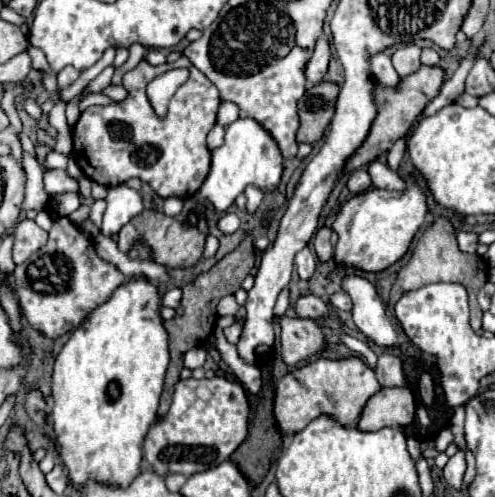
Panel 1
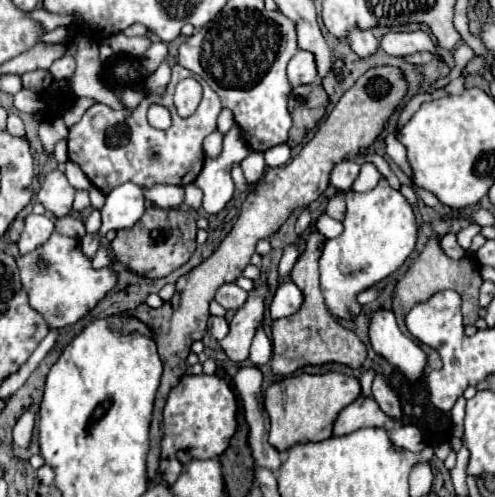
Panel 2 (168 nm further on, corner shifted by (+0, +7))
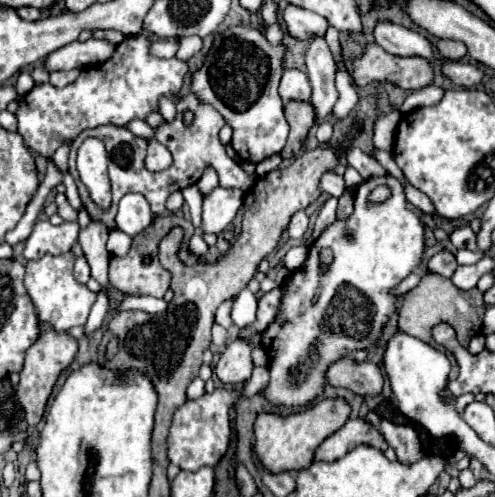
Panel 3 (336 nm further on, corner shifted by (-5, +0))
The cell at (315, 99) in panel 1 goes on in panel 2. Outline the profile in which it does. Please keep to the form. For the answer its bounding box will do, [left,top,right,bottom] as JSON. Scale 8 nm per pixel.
[289,85,329,147]

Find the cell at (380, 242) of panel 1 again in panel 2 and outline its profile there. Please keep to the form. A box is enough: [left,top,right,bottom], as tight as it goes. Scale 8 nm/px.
[319,178,417,319]

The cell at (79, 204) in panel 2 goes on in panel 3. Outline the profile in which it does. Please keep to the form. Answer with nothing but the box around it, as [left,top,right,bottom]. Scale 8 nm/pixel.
[24,220,79,260]

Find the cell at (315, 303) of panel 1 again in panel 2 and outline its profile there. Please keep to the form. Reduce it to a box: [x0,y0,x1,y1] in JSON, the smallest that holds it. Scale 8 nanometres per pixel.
[269,281,303,319]

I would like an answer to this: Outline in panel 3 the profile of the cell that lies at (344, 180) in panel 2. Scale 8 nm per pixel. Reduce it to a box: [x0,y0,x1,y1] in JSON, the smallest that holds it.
[318,172,346,198]

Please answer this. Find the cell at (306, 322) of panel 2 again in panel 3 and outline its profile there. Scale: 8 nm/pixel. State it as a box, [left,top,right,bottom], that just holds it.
[328,358,382,398]

